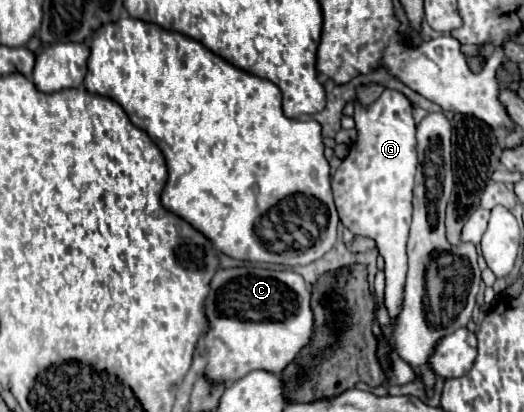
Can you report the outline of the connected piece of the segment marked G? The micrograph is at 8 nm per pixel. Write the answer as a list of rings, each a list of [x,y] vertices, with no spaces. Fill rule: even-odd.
[[[384,90],[368,108],[356,102],[354,110],[358,140],[332,176],[334,202],[342,224],[358,234],[374,238],[378,252],[386,262],[386,308],[394,320],[402,306],[402,290],[406,278],[406,240],[412,216],[412,188],[418,164],[416,126],[410,100],[398,90]]]

